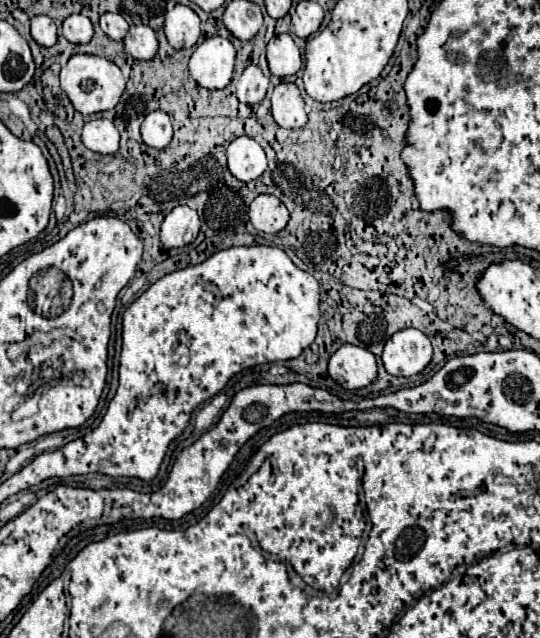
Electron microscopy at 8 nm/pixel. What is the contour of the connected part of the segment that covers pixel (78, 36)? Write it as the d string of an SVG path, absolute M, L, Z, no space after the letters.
M72 14L64 20L62 34L72 44L86 44L86 42L90 42L90 38L94 34L92 22L90 22L90 18L86 18L82 14Z

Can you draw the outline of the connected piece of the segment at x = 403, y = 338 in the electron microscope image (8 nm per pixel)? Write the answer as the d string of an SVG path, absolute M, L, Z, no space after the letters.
M416 328L396 332L384 346L382 362L388 374L414 376L420 374L432 360L432 346L426 334Z

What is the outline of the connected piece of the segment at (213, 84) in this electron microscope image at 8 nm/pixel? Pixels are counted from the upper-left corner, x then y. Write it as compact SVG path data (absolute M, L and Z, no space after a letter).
M212 36L196 46L190 58L190 76L202 88L226 88L232 80L236 50L228 38Z

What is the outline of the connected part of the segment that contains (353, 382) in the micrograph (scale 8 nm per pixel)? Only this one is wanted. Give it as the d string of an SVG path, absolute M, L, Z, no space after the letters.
M344 344L332 354L328 362L328 374L346 390L364 388L378 376L376 356L366 348Z

